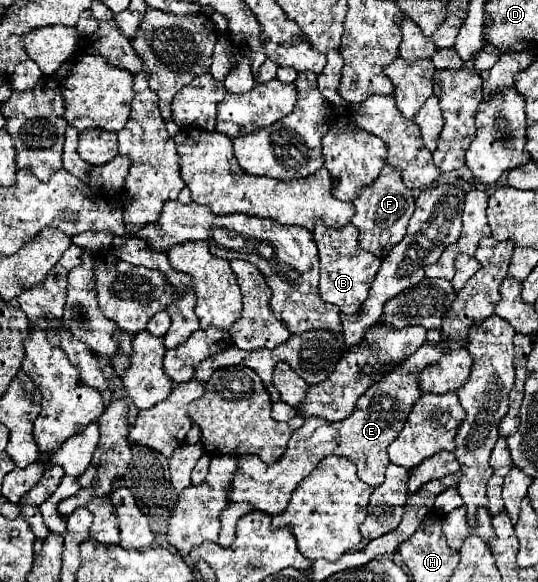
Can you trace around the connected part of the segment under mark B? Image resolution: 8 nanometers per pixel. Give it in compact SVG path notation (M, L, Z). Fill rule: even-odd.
M318 222L312 234L320 254L322 298L330 304L336 304L344 314L356 314L368 298L370 284L378 272L380 260L358 246L358 228L354 224L346 224L344 228L326 228L322 222Z

